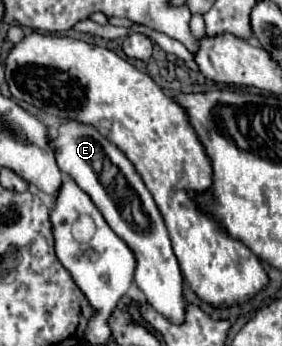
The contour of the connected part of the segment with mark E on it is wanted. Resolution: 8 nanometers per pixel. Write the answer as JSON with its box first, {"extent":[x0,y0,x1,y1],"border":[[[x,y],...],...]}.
{"extent":[49,120,185,324],"border":[[[61,120],[57,136],[49,138],[49,146],[55,152],[57,166],[69,174],[85,194],[89,194],[113,232],[133,250],[137,258],[135,282],[147,296],[147,302],[171,322],[181,324],[185,314],[181,268],[173,254],[161,212],[131,160],[117,146],[105,140],[97,128],[77,120]]]}

